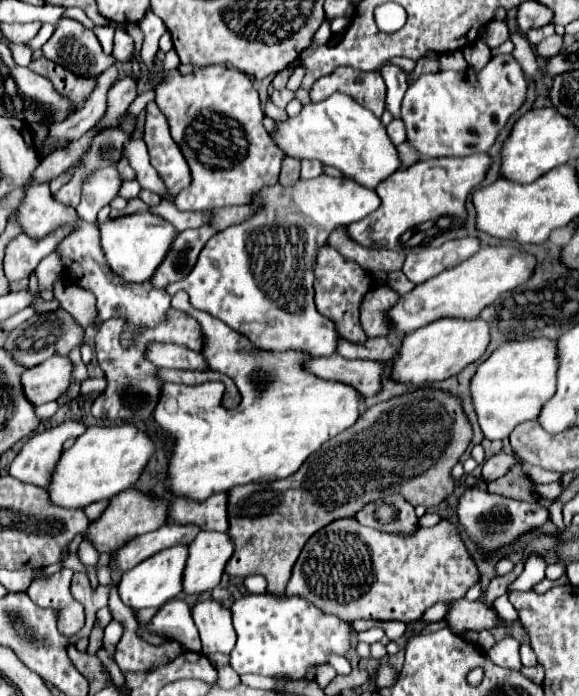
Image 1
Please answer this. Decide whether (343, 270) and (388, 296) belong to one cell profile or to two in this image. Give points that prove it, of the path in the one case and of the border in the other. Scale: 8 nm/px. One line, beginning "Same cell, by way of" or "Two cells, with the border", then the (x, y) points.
Two cells, with the border (368, 338), (360, 322), (360, 308), (365, 295), (377, 284)

